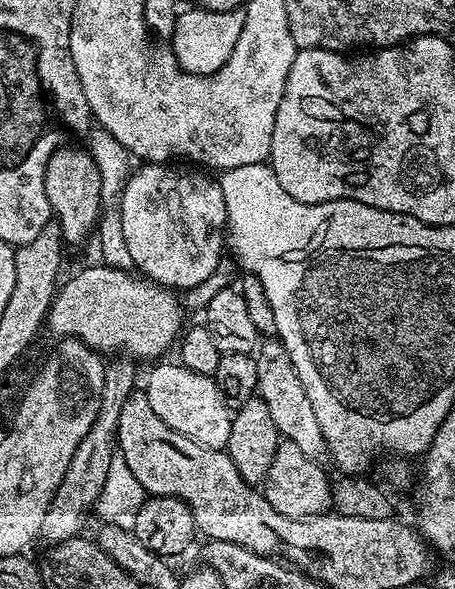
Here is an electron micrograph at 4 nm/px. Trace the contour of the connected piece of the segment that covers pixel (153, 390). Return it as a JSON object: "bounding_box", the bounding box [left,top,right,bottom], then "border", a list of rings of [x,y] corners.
{"bounding_box":[145,361,233,450],"border":[[[160,361],[147,374],[145,393],[153,412],[181,436],[189,436],[193,444],[201,444],[210,450],[224,449],[229,440],[229,428],[233,417],[232,407],[217,388],[214,377],[206,378],[197,372],[189,372],[178,361]]]}

